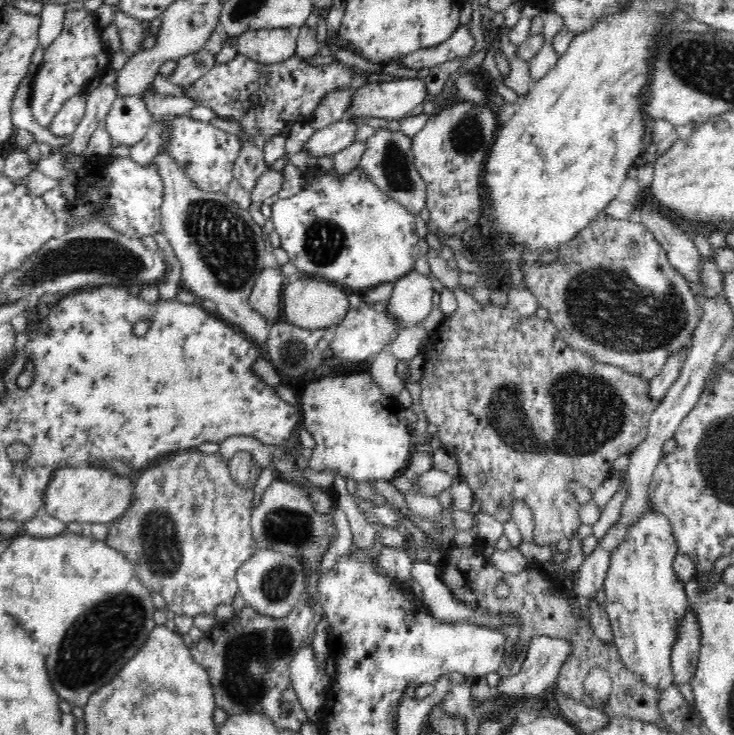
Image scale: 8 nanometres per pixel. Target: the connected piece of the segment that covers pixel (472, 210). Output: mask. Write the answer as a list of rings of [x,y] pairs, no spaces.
[[[454,100],[428,119],[425,126],[412,138],[412,152],[415,168],[419,171],[426,185],[425,207],[430,212],[431,227],[441,235],[459,236],[466,229],[477,224],[478,218],[484,215],[484,198],[480,174],[485,170],[488,152],[494,144],[498,122],[495,108],[477,106],[470,102]]]

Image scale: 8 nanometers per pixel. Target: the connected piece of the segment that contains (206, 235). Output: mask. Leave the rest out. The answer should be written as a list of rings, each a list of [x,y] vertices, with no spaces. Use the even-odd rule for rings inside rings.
[[[150,89],[142,91],[146,109],[152,113],[152,121],[165,120],[167,130],[163,132],[159,151],[153,158],[154,167],[160,173],[163,184],[163,202],[160,209],[162,220],[161,232],[168,239],[175,258],[181,265],[183,287],[193,293],[197,301],[211,300],[216,306],[223,322],[238,326],[238,330],[251,338],[254,344],[265,348],[269,335],[266,319],[252,311],[249,296],[255,280],[264,270],[266,260],[266,242],[262,235],[269,227],[260,227],[252,218],[250,211],[240,208],[232,202],[223,191],[204,191],[189,180],[186,172],[179,166],[170,151],[166,149],[169,132],[172,132],[173,121],[178,117],[188,116],[198,106],[196,101],[176,96],[160,96]]]

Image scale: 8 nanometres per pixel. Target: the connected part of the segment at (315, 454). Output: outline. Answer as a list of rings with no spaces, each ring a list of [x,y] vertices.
[[[359,372],[314,379],[304,383],[299,389],[298,401],[302,418],[300,424],[310,432],[315,444],[309,459],[311,471],[326,472],[333,469],[338,470],[345,478],[366,482],[375,478],[392,481],[406,468],[406,463],[416,448],[414,425],[404,417],[402,404],[384,395],[370,373]]]

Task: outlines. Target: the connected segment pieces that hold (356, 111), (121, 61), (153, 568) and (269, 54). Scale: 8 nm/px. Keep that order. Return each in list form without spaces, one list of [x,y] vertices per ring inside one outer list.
[[[398,79],[362,85],[352,92],[347,118],[384,118],[397,124],[427,97],[424,80]]]
[[[119,8],[113,9],[114,20],[122,40],[122,52],[111,54],[109,69],[120,71],[138,52],[144,50],[142,42],[146,36],[146,30],[142,27],[141,20],[132,18]]]
[[[198,448],[175,451],[170,460],[159,460],[152,466],[144,469],[140,476],[134,476],[133,482],[133,501],[126,508],[126,513],[119,518],[117,522],[108,525],[108,531],[105,542],[111,547],[124,553],[124,556],[130,560],[134,567],[134,572],[141,580],[142,584],[149,592],[155,591],[165,598],[167,608],[178,614],[186,614],[194,617],[196,614],[213,614],[216,607],[220,604],[232,604],[234,596],[239,593],[238,583],[236,581],[236,570],[240,568],[240,564],[244,564],[257,549],[256,541],[251,533],[251,506],[254,498],[254,491],[251,488],[242,486],[230,477],[228,469],[228,461],[222,456],[220,451],[207,454],[199,451]]]
[[[299,27],[258,28],[244,32],[234,40],[237,52],[261,64],[288,61],[296,54]]]

